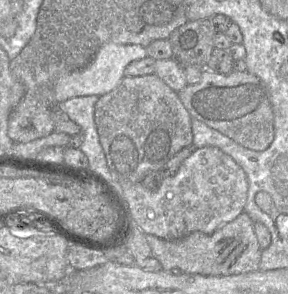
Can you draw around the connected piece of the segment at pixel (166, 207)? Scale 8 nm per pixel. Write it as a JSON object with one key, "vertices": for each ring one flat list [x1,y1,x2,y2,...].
{"vertices":[[213,146,195,149,182,162,178,171,165,178,155,190,147,189,141,183,121,182,120,185,132,220,145,234,165,240,181,239,196,231,211,234,222,225,233,221,244,212,249,187,244,170,228,154]]}

